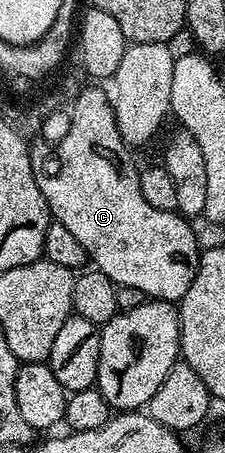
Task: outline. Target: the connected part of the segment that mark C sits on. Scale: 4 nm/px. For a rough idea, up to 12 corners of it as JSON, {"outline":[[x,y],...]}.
{"outline":[[109,93],[35,165],[95,271],[179,302],[202,244],[142,198]]}

